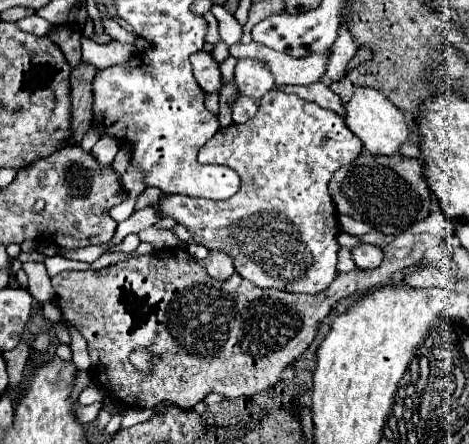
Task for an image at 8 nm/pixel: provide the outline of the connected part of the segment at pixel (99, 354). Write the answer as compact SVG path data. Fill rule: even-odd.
M401 233L401 235L397 235L389 245L385 245L381 267L371 269L371 271L365 271L365 269L355 267L355 269L349 271L349 273L339 273L337 279L333 281L333 285L327 289L327 293L317 293L317 295L293 295L293 293L277 291L277 289L259 289L257 285L251 285L251 281L243 279L243 277L237 275L237 273L231 275L227 281L209 279L205 267L203 267L201 263L197 263L197 261L187 253L187 249L183 249L183 247L151 251L149 255L131 255L129 259L123 259L123 261L119 261L119 263L115 263L115 265L109 265L109 267L103 267L103 269L97 269L97 271L91 271L91 269L89 269L89 271L63 271L63 273L55 275L55 277L51 279L51 283L53 283L53 289L55 289L55 293L57 293L57 297L59 297L59 309L61 309L63 319L65 319L69 325L77 327L77 329L83 333L83 337L87 339L87 343L89 343L89 355L91 355L91 361L93 361L91 369L97 371L97 381L101 383L101 387L103 387L107 393L109 393L109 385L111 385L111 387L113 387L113 393L117 395L117 399L119 399L123 405L131 405L131 407L139 407L139 409L149 409L149 407L157 405L157 403L163 401L163 399L169 399L169 401L177 403L181 409L193 409L209 391L215 391L215 393L219 393L219 395L223 395L223 397L241 397L241 395L255 395L255 393L259 393L259 391L269 389L269 381L275 379L275 383L277 383L277 381L279 381L279 373L281 373L287 365L291 365L291 363L309 347L309 343L311 343L313 337L315 337L315 331L317 331L319 321L321 321L325 315L329 315L329 311L333 309L333 305L335 305L339 299L349 297L349 295L353 295L355 291L357 291L357 293L363 293L363 291L369 291L369 289L373 289L373 287L391 283L391 273L401 271L401 269L405 269L405 267L411 267L411 265L419 263L419 261L423 259L425 251L427 251L429 247L437 245L437 243L439 243L439 237L435 237L435 235L411 235L411 233ZM137 349L147 349L147 351L151 349L151 353L153 353L153 355L151 355L151 361L153 361L153 371L151 371L151 375L139 373L139 371L129 363L129 353L133 353L133 351L137 351Z

